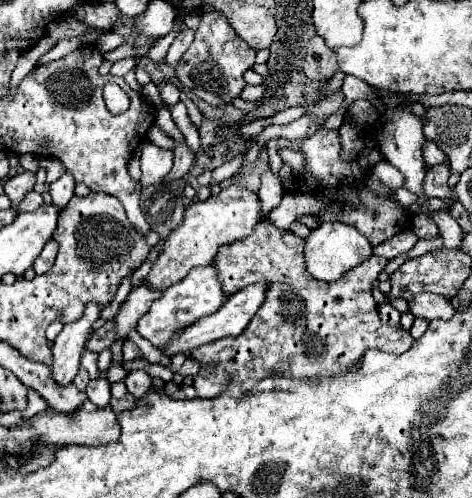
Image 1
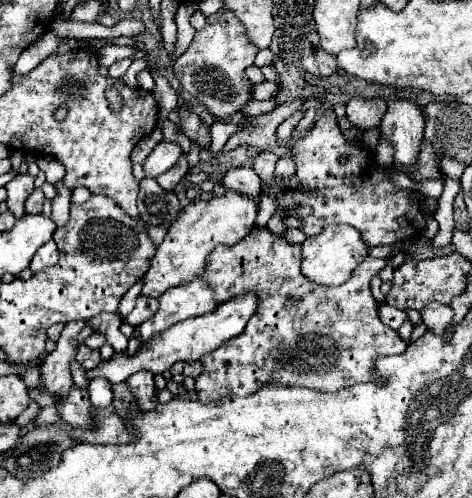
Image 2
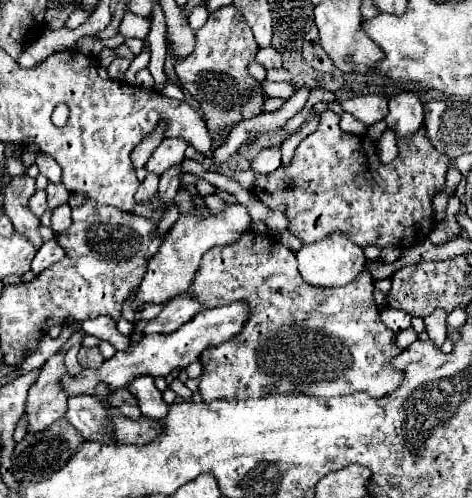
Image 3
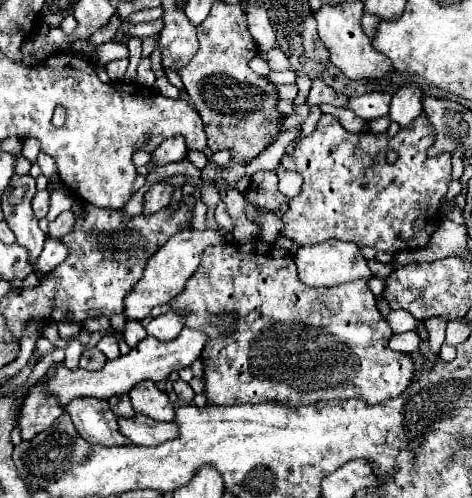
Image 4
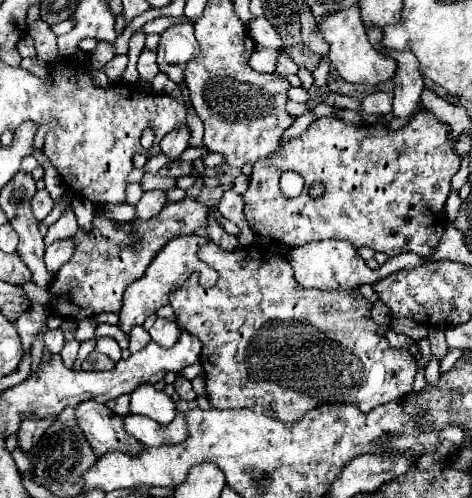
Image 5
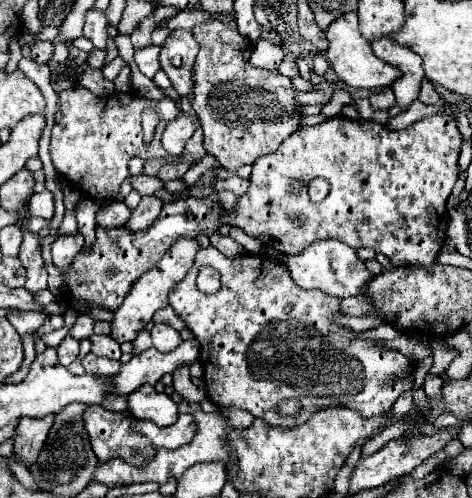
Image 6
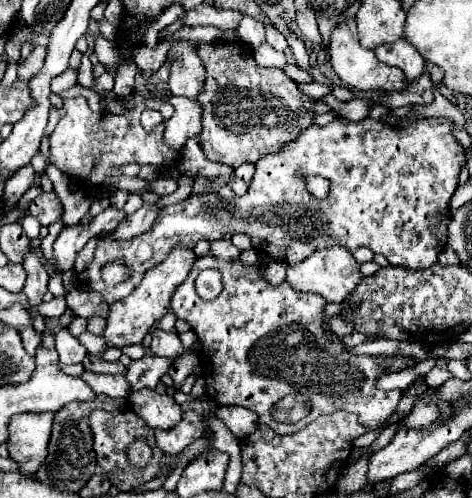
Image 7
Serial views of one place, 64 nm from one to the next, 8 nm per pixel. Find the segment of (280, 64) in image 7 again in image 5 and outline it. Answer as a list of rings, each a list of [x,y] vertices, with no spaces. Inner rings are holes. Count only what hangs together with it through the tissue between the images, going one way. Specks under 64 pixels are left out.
[[[256,46],[256,50],[250,56],[250,66],[258,72],[274,72],[276,70],[276,56],[280,56],[280,50]]]

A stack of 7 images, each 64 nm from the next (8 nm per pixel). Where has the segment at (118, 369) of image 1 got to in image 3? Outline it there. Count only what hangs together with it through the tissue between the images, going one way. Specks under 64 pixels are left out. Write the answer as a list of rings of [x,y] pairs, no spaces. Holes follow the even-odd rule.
[[[246,302],[204,310],[196,318],[192,318],[188,324],[184,324],[178,332],[172,332],[166,336],[164,334],[144,336],[140,342],[130,344],[126,352],[116,352],[116,356],[106,360],[98,370],[82,370],[78,376],[70,376],[66,372],[60,378],[60,384],[64,384],[64,392],[68,392],[68,396],[74,396],[74,394],[96,394],[98,382],[104,382],[108,386],[108,390],[114,392],[114,390],[126,388],[136,376],[152,376],[152,378],[162,376],[162,378],[166,378],[174,368],[186,368],[194,360],[198,360],[198,356],[202,354],[204,348],[222,344],[228,338],[236,336],[240,332],[240,328],[244,326],[246,318],[248,318],[248,304]]]

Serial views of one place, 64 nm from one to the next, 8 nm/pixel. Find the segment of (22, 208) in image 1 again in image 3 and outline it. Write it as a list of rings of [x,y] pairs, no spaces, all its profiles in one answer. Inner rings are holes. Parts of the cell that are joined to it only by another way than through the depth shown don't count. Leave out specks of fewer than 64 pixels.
[[[38,190],[32,198],[30,198],[30,210],[40,218],[44,212],[46,212],[46,192],[44,190]]]

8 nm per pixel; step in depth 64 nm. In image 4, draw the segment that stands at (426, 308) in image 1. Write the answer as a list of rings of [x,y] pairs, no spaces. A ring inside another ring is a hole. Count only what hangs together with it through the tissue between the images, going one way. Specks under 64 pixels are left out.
[[[428,318],[426,322],[426,330],[428,330],[428,344],[430,350],[434,354],[440,352],[440,346],[444,344],[444,332],[446,332],[446,322],[442,318]]]

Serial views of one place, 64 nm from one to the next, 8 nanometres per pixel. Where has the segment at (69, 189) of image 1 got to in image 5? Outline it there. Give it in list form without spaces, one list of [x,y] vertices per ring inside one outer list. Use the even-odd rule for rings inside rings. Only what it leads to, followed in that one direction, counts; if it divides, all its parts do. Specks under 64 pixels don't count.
[[[70,207],[68,210],[62,212],[62,216],[60,216],[58,222],[54,222],[54,224],[48,228],[48,234],[46,234],[46,238],[44,238],[44,244],[48,246],[48,244],[52,244],[52,242],[56,242],[56,240],[70,238],[70,236],[74,236],[76,230],[78,230],[78,222],[76,222],[76,216],[74,216],[74,212]]]

